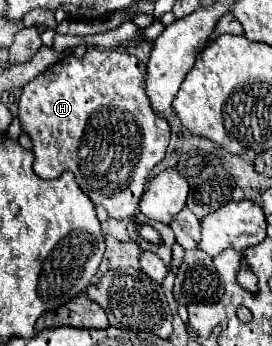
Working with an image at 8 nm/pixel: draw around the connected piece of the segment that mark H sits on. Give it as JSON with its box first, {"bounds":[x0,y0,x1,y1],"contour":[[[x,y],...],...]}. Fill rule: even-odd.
{"bounds":[17,45,169,219],"contour":[[[89,45],[83,57],[67,55],[23,87],[17,117],[21,129],[33,141],[33,171],[41,179],[55,179],[67,169],[73,171],[79,189],[93,203],[103,205],[113,219],[135,215],[149,173],[157,163],[161,163],[169,145],[169,125],[153,113],[151,103],[147,101],[143,63],[127,51],[97,49]]]}

